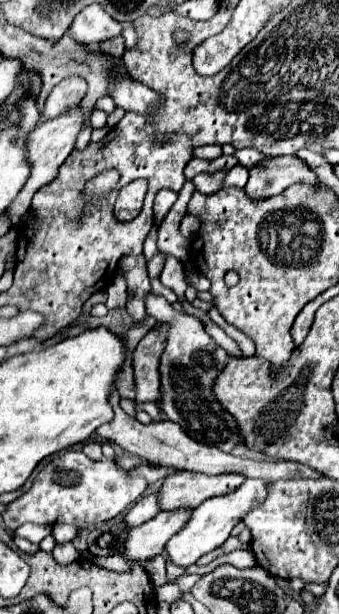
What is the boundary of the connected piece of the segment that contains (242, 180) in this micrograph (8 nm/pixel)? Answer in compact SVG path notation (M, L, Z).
M237 164L227 174L227 177L225 178L224 187L234 186L244 188L248 181L248 178L248 170L241 164Z

